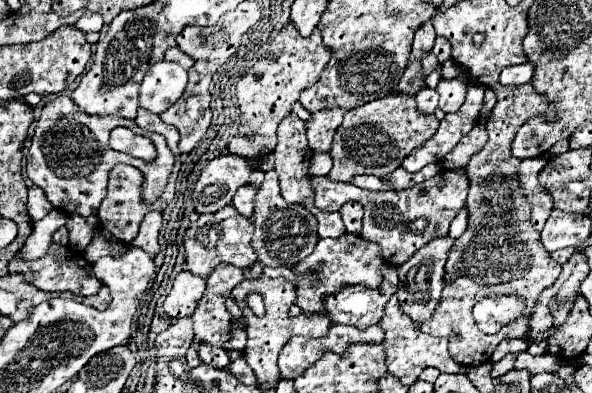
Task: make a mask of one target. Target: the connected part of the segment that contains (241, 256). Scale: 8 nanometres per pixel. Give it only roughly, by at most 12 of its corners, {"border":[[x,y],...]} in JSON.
{"border":[[232,205],[200,215],[184,237],[188,271],[252,267],[254,225]]}

